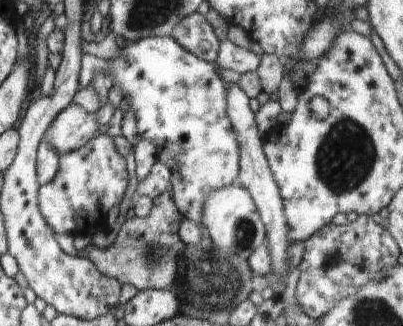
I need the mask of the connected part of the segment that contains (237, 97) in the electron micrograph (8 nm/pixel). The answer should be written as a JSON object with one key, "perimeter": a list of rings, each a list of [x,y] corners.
{"perimeter":[[[231,82],[227,84],[226,89],[226,112],[231,125],[237,134],[239,144],[239,163],[240,170],[238,173],[241,185],[247,189],[255,202],[257,211],[262,219],[262,224],[266,229],[266,242],[270,251],[271,270],[276,274],[282,275],[286,281],[287,273],[287,248],[290,241],[288,240],[288,227],[284,216],[283,202],[279,193],[279,188],[273,179],[267,158],[265,157],[262,147],[265,140],[258,134],[257,124],[254,118],[254,112],[249,106],[249,98],[239,87],[238,83]]]}

